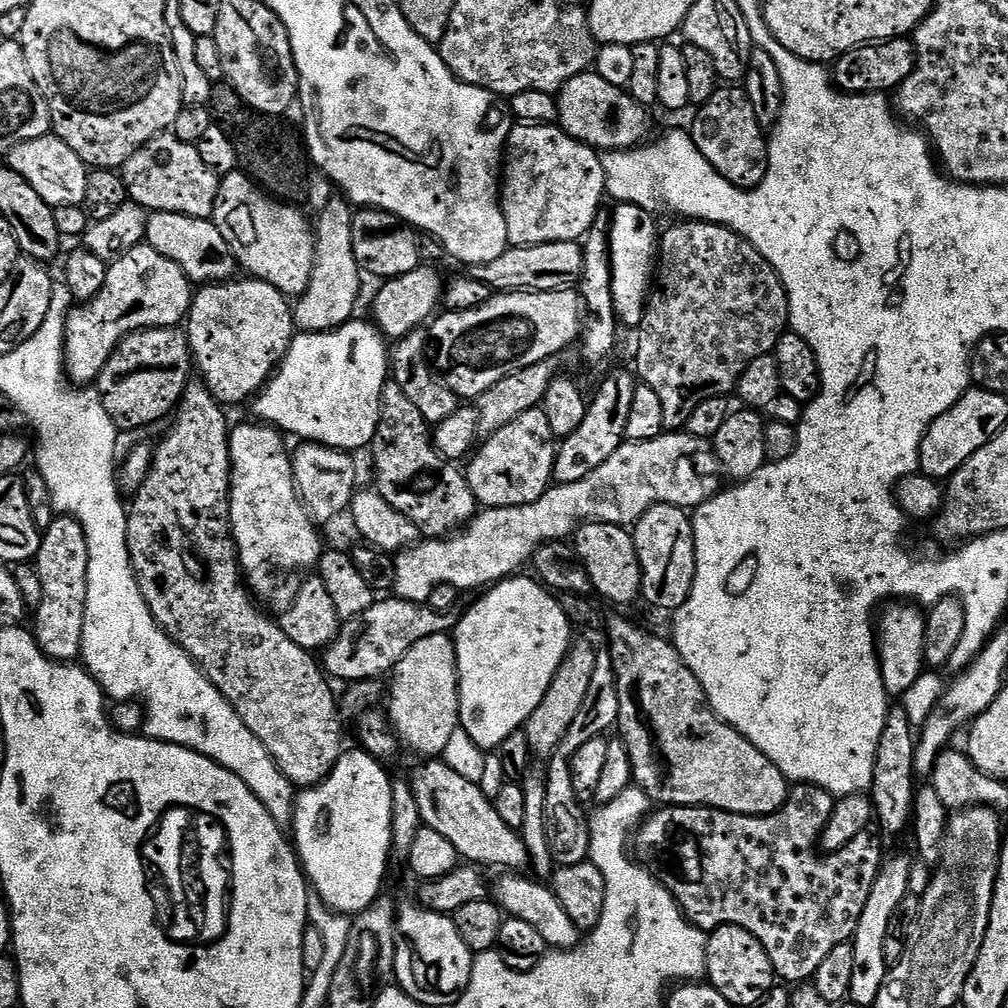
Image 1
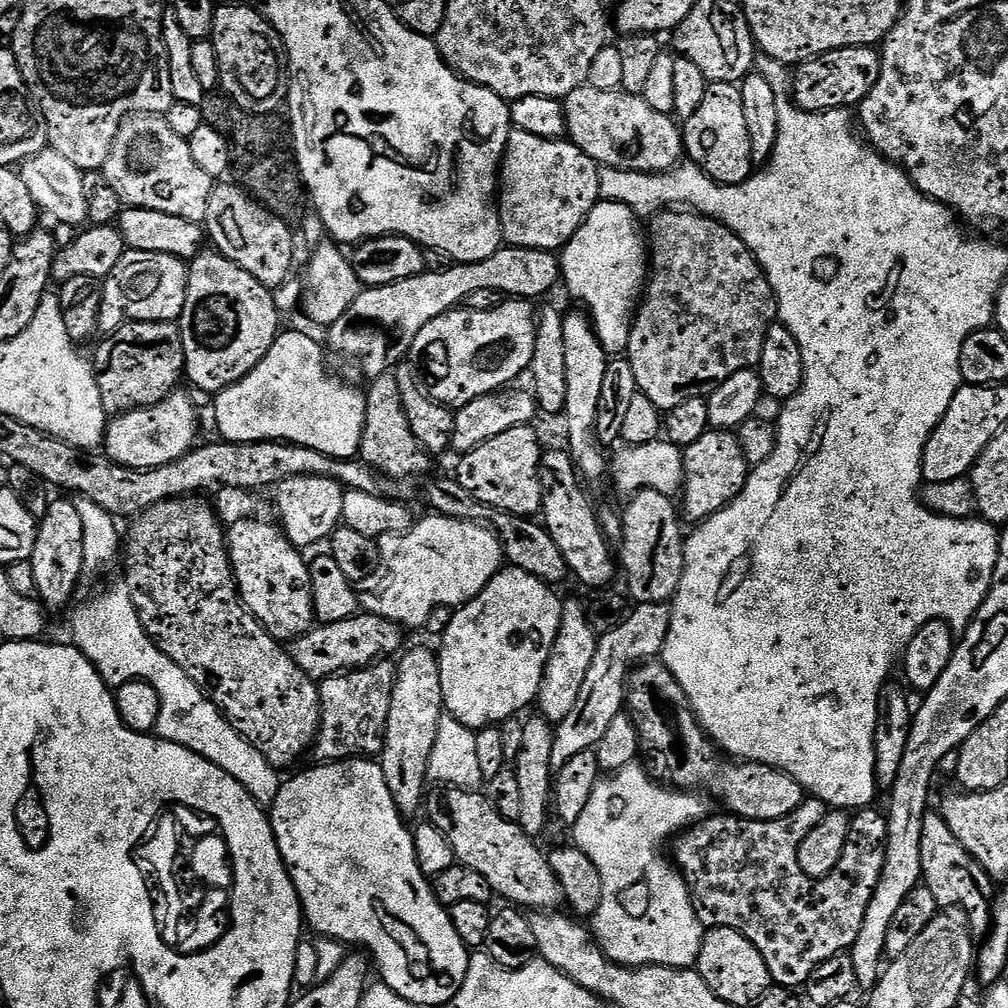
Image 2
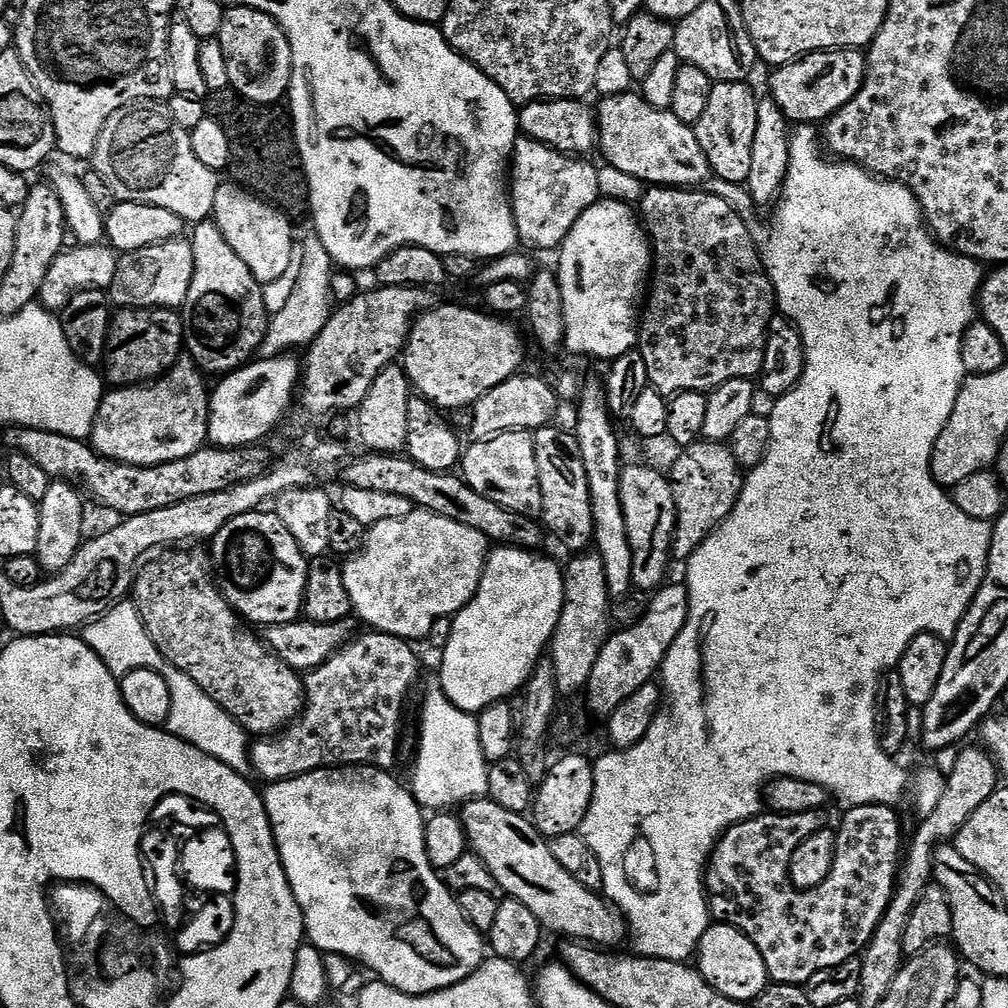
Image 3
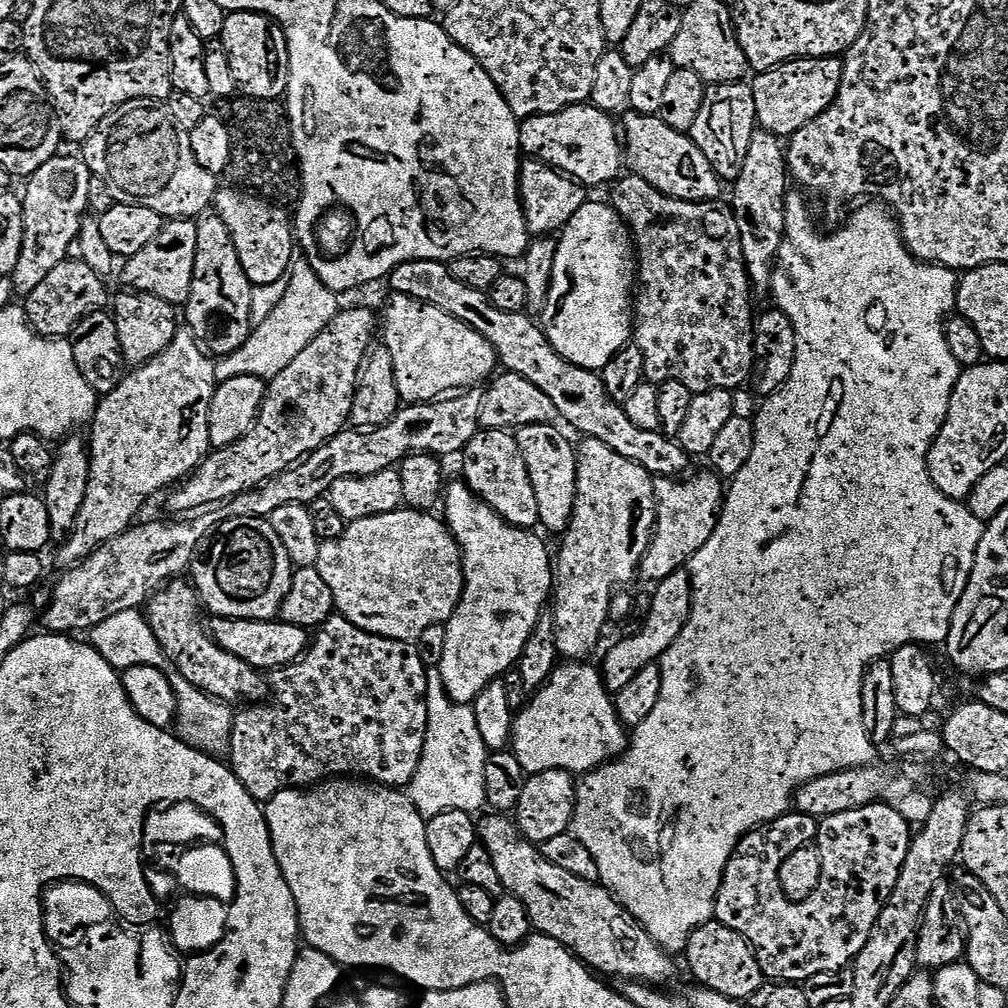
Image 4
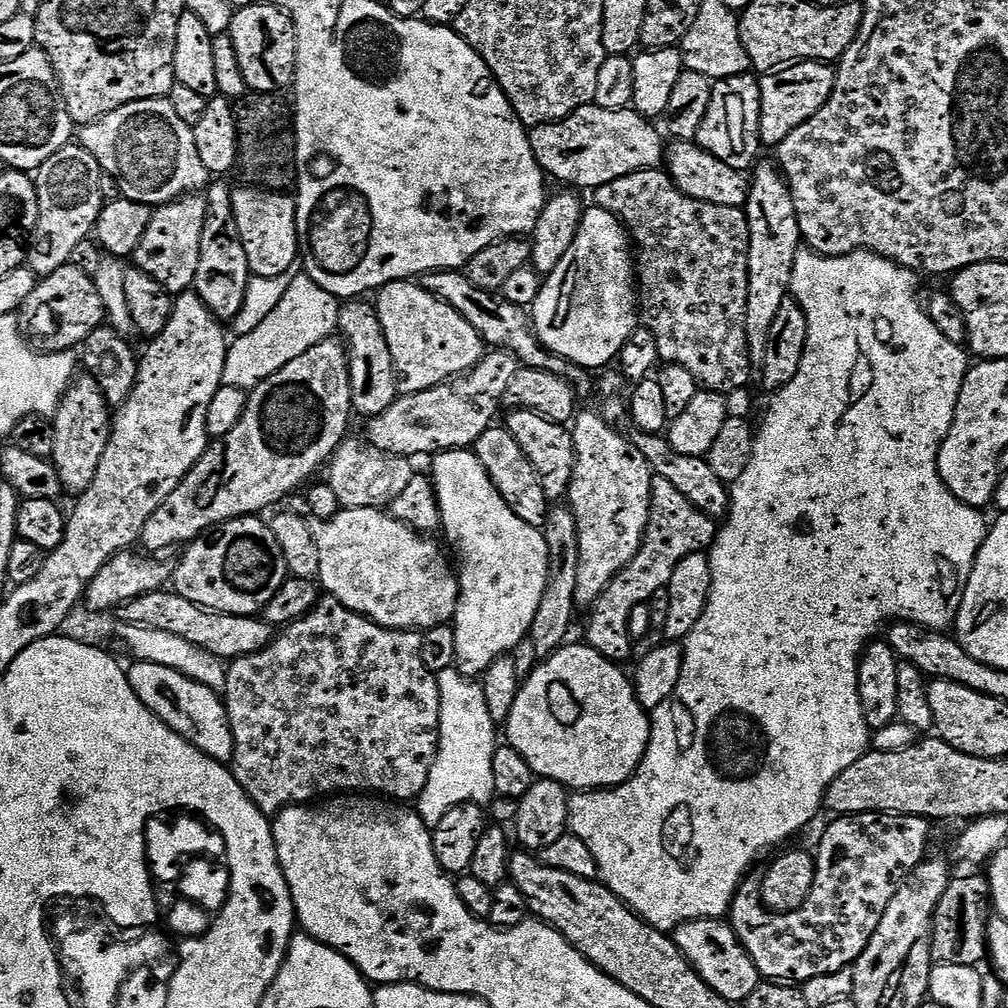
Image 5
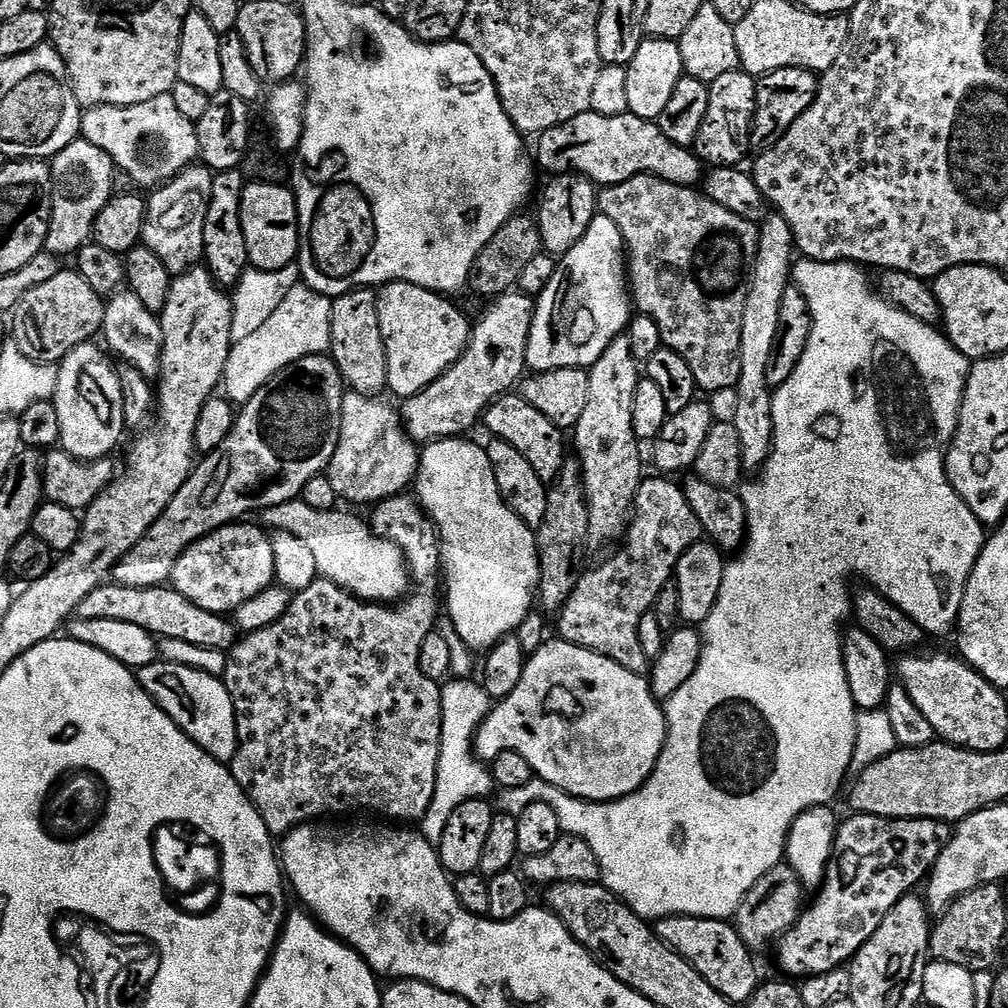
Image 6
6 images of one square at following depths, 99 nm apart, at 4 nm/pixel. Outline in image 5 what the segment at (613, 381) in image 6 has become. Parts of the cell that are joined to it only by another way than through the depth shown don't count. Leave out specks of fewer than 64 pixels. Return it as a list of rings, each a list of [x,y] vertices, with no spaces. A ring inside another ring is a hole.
[[[581,411],[579,415],[575,417],[574,425],[576,424],[576,428],[573,427],[571,429],[576,461],[574,462],[574,474],[572,475],[570,486],[568,487],[566,500],[578,522],[578,590],[576,591],[576,602],[577,605],[580,606],[590,606],[595,600],[599,599],[601,594],[606,590],[606,586],[610,586],[610,582],[615,576],[618,575],[623,568],[627,568],[630,561],[636,557],[636,551],[640,548],[644,538],[644,531],[648,529],[650,506],[652,505],[652,481],[654,479],[654,473],[651,466],[646,462],[646,458],[642,458],[642,454],[632,445],[632,441],[627,435],[623,436],[622,433],[615,432],[598,413],[583,412],[584,411]]]

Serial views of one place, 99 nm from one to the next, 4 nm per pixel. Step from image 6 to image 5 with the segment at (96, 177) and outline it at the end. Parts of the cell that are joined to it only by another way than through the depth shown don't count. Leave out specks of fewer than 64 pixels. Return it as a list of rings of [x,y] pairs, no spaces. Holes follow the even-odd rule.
[[[69,142],[65,148],[58,150],[50,158],[46,158],[46,162],[41,168],[36,169],[34,179],[38,190],[40,217],[36,223],[36,228],[32,232],[32,238],[28,241],[26,264],[36,273],[37,277],[43,278],[54,274],[54,270],[69,264],[71,254],[77,249],[78,244],[89,239],[95,233],[100,211],[106,203],[100,187],[100,175],[100,164],[94,158],[94,154],[90,154],[76,142]]]

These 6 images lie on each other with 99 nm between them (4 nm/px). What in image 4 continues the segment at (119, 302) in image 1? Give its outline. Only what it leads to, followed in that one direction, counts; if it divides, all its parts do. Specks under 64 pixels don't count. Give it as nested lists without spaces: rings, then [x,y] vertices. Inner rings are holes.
[[[168,220],[158,238],[151,240],[138,254],[127,257],[124,264],[125,289],[133,292],[145,292],[151,296],[162,298],[177,306],[187,305],[190,298],[190,286],[194,282],[194,266],[198,254],[197,221]]]

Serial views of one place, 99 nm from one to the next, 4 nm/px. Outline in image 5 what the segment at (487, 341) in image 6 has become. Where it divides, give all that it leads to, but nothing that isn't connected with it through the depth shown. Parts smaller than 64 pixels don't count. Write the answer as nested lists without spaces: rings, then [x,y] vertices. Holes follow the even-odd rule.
[[[492,350],[462,376],[430,390],[397,395],[390,410],[367,421],[367,443],[375,451],[405,458],[432,458],[442,452],[471,449],[478,438],[482,438],[482,434],[497,423],[496,415],[504,404],[506,389],[520,367],[520,361],[511,352]]]

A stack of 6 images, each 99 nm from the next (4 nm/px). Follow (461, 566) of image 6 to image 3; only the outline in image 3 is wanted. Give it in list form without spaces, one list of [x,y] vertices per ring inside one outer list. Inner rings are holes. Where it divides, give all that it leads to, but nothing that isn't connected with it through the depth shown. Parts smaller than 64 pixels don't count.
[[[493,547],[484,562],[484,573],[476,595],[451,621],[452,629],[444,644],[444,657],[440,660],[438,675],[446,698],[450,698],[450,702],[454,702],[454,706],[464,712],[479,714],[491,704],[512,698],[508,696],[515,697],[527,684],[552,643],[552,635],[564,605],[564,574],[561,565],[535,555],[538,554],[526,548]]]

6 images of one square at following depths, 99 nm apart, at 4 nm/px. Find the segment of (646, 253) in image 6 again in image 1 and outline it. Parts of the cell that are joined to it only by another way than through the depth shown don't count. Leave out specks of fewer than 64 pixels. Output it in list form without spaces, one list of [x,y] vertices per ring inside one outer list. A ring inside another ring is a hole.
[[[688,220],[687,222],[676,222],[673,228],[663,229],[662,235],[658,240],[658,263],[654,268],[654,287],[644,306],[644,317],[638,329],[640,341],[636,344],[636,368],[635,375],[639,383],[645,388],[654,390],[658,394],[658,402],[662,402],[662,418],[664,427],[668,430],[680,430],[687,425],[688,414],[692,410],[693,404],[697,403],[698,398],[707,398],[709,396],[727,397],[735,393],[736,383],[739,382],[740,376],[746,370],[746,366],[754,358],[762,354],[760,343],[763,342],[764,336],[775,337],[777,334],[785,331],[788,324],[788,295],[778,278],[778,274],[768,263],[762,254],[750,241],[744,240],[736,232],[731,232],[721,224],[708,224],[704,220]]]

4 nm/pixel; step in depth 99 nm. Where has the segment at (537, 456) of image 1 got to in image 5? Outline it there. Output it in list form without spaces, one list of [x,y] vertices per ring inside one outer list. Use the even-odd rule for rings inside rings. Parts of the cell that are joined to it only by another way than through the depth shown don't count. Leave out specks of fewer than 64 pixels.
[[[507,427],[488,428],[486,434],[482,434],[482,438],[478,438],[474,451],[476,457],[482,462],[482,466],[486,466],[486,474],[490,474],[498,494],[502,494],[502,498],[508,503],[510,510],[514,510],[514,514],[518,514],[518,518],[522,518],[522,522],[543,529],[550,511],[548,495],[546,490],[542,490],[542,482],[538,478],[534,466],[530,466],[530,458],[526,458],[526,454],[522,454],[522,446],[518,446],[518,442],[514,442]]]

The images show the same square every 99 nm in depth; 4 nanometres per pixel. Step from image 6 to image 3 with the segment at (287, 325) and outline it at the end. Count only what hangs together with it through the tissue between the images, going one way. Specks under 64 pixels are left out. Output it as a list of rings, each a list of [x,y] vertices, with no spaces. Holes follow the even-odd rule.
[[[314,230],[309,231],[302,240],[302,252],[299,251],[300,268],[298,282],[294,292],[286,302],[285,309],[276,312],[269,321],[267,333],[264,335],[261,355],[275,358],[279,355],[296,350],[298,346],[311,345],[318,333],[326,326],[334,308],[330,298],[330,274],[334,272],[334,265],[322,245],[321,238]]]

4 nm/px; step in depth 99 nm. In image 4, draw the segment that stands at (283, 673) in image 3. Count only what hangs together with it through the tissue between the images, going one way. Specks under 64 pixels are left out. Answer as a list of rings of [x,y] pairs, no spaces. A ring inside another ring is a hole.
[[[184,578],[169,580],[146,605],[148,625],[168,655],[171,667],[194,686],[229,706],[259,701],[263,697],[260,695],[267,693],[270,688],[265,673],[216,644],[205,625],[204,628],[200,625],[202,603],[195,587],[186,581]]]

